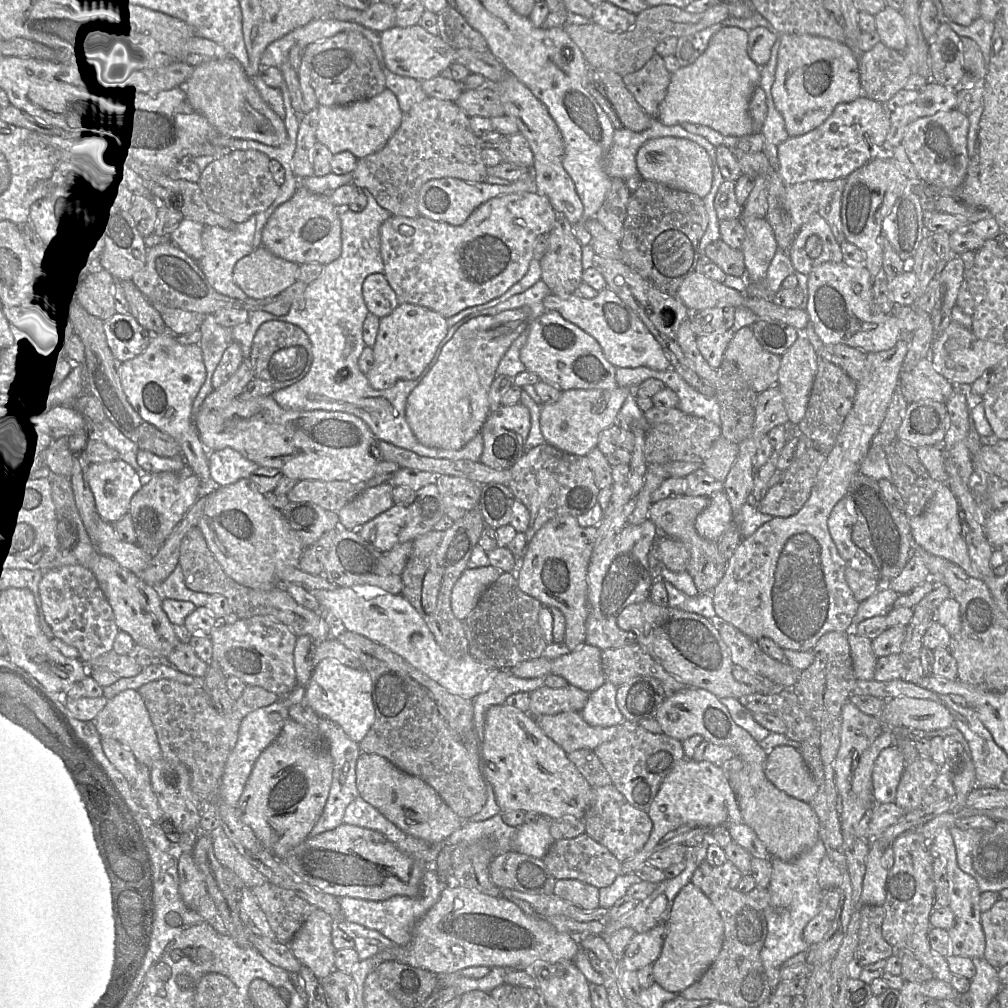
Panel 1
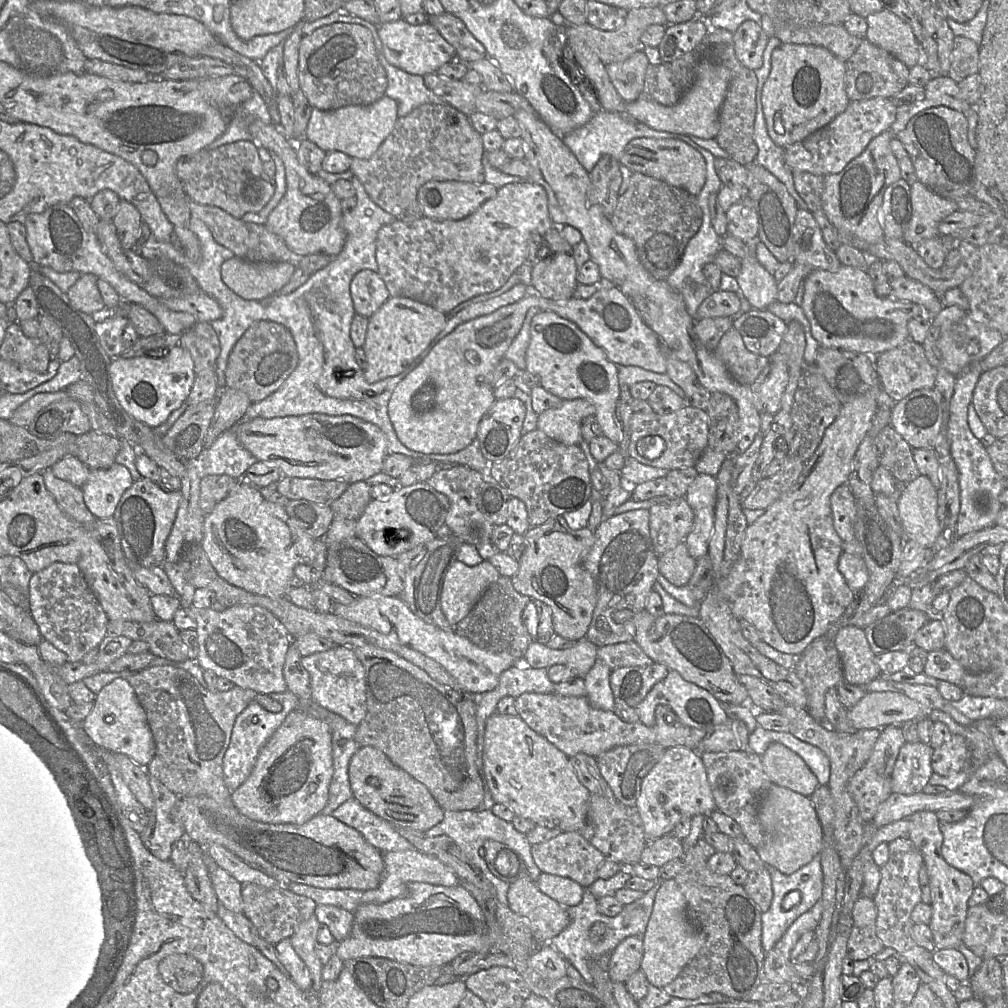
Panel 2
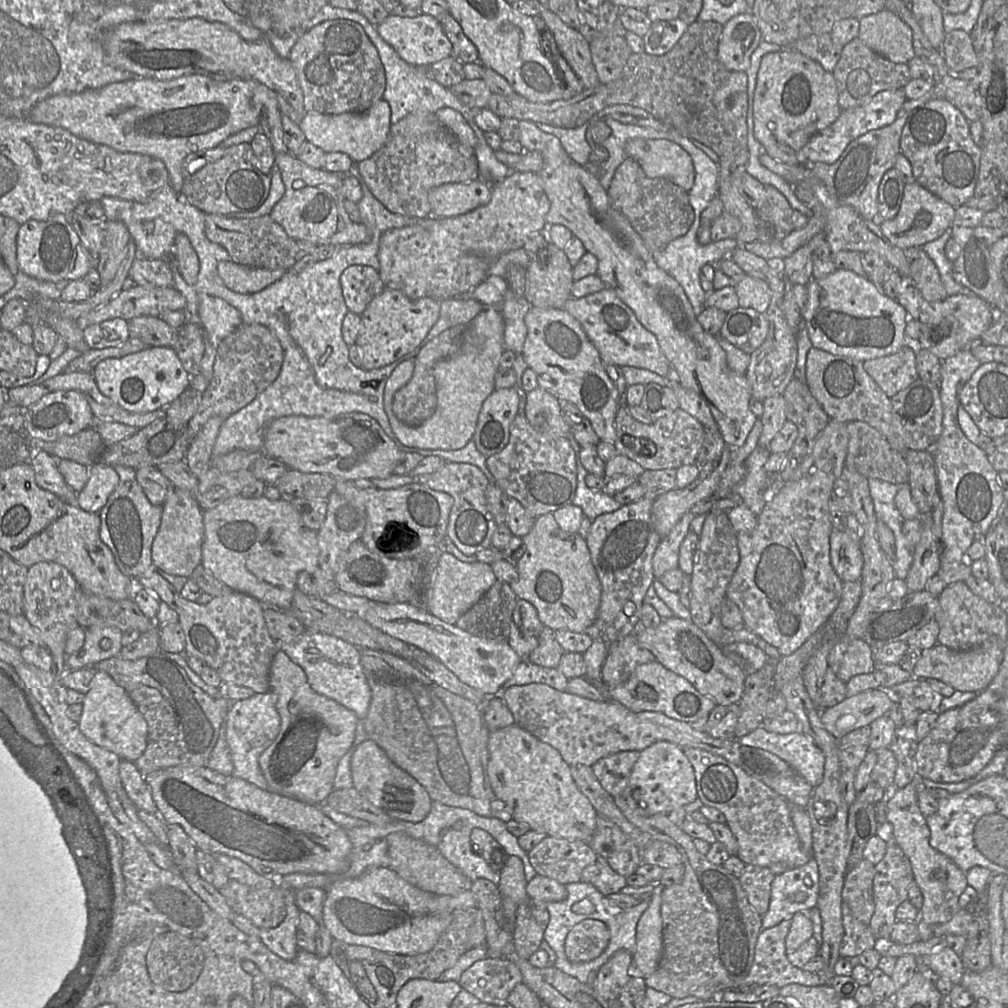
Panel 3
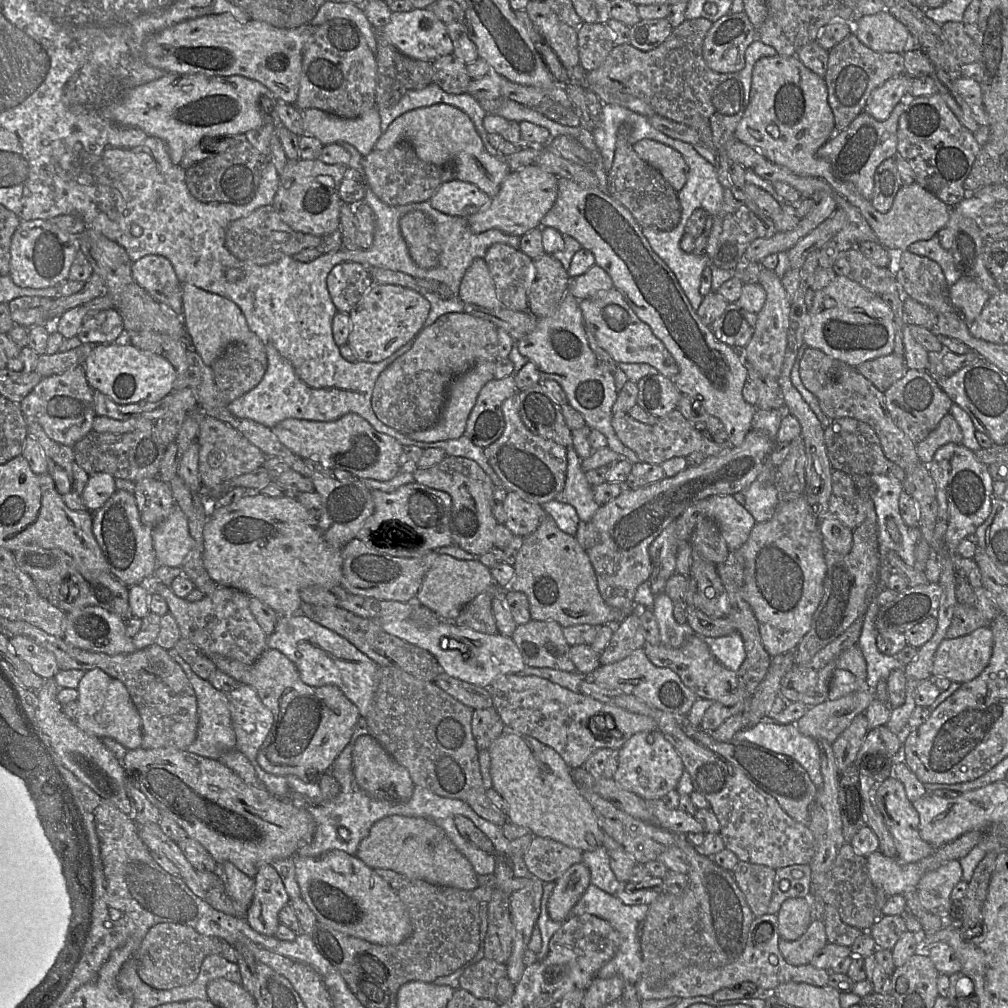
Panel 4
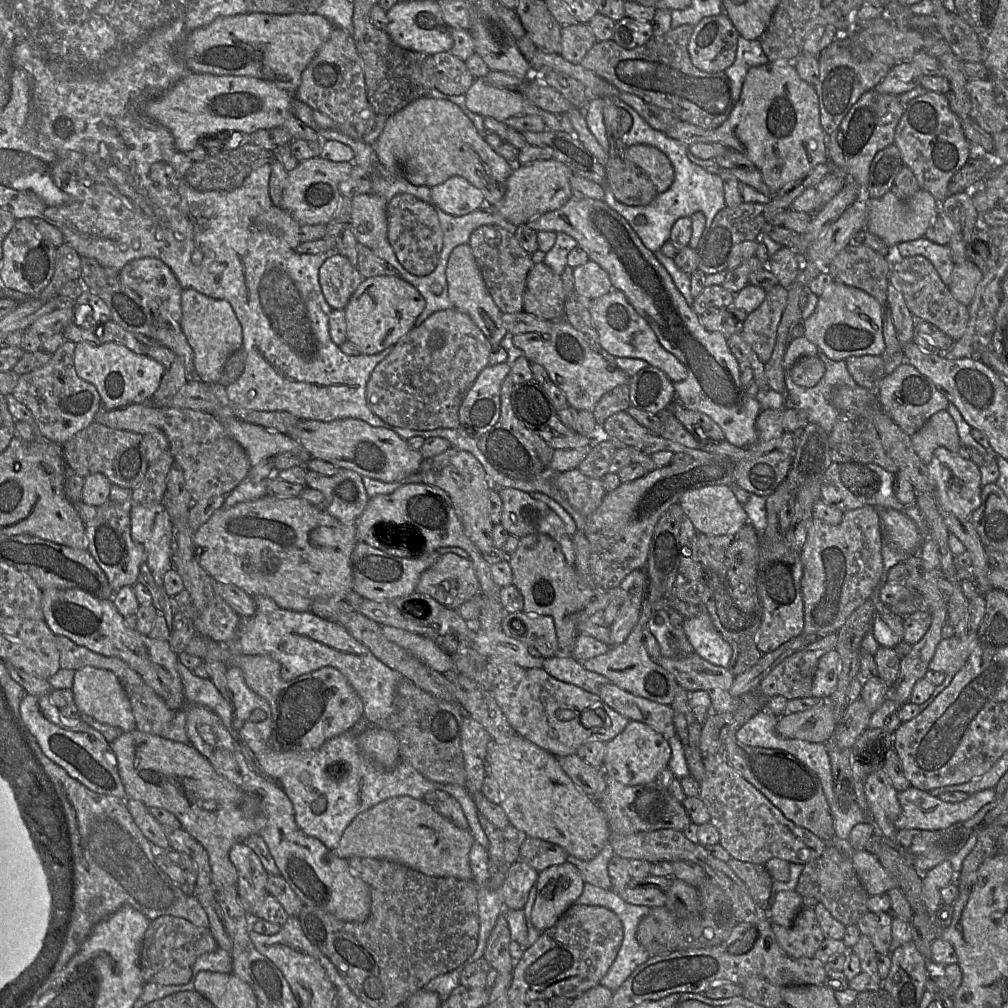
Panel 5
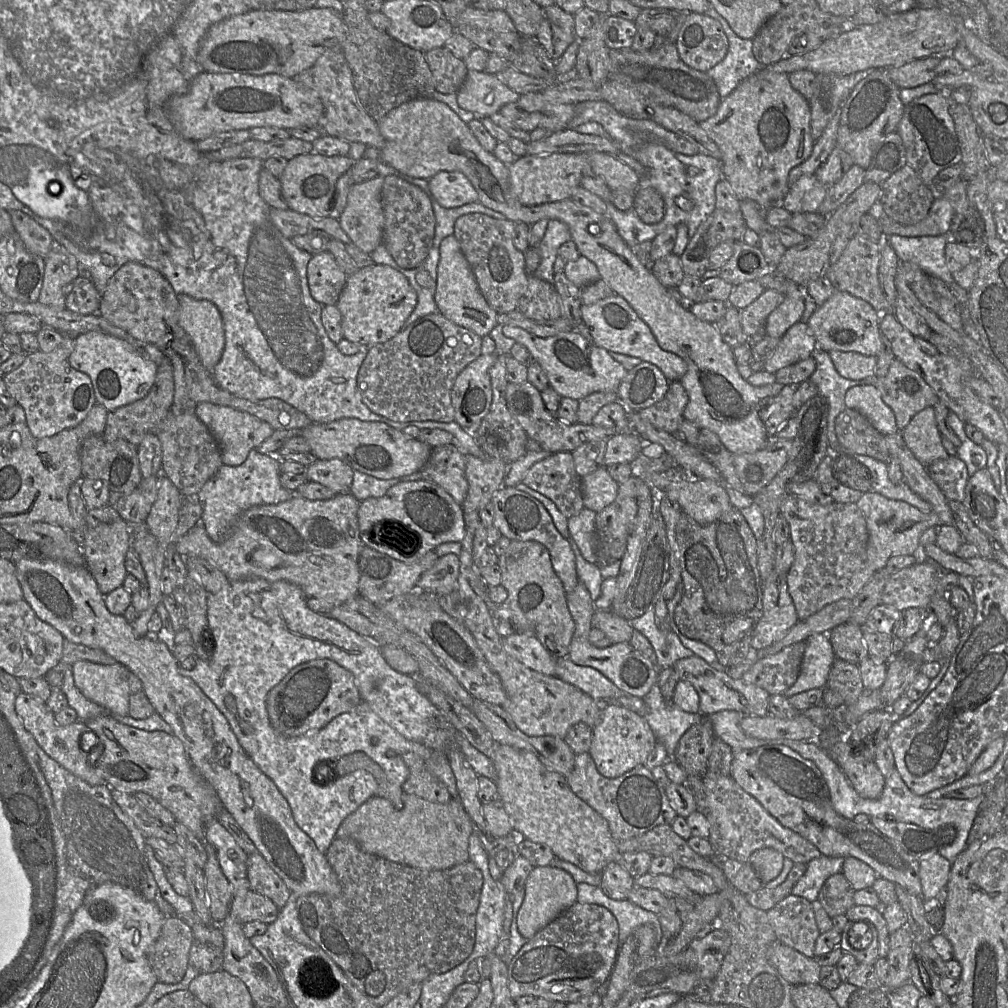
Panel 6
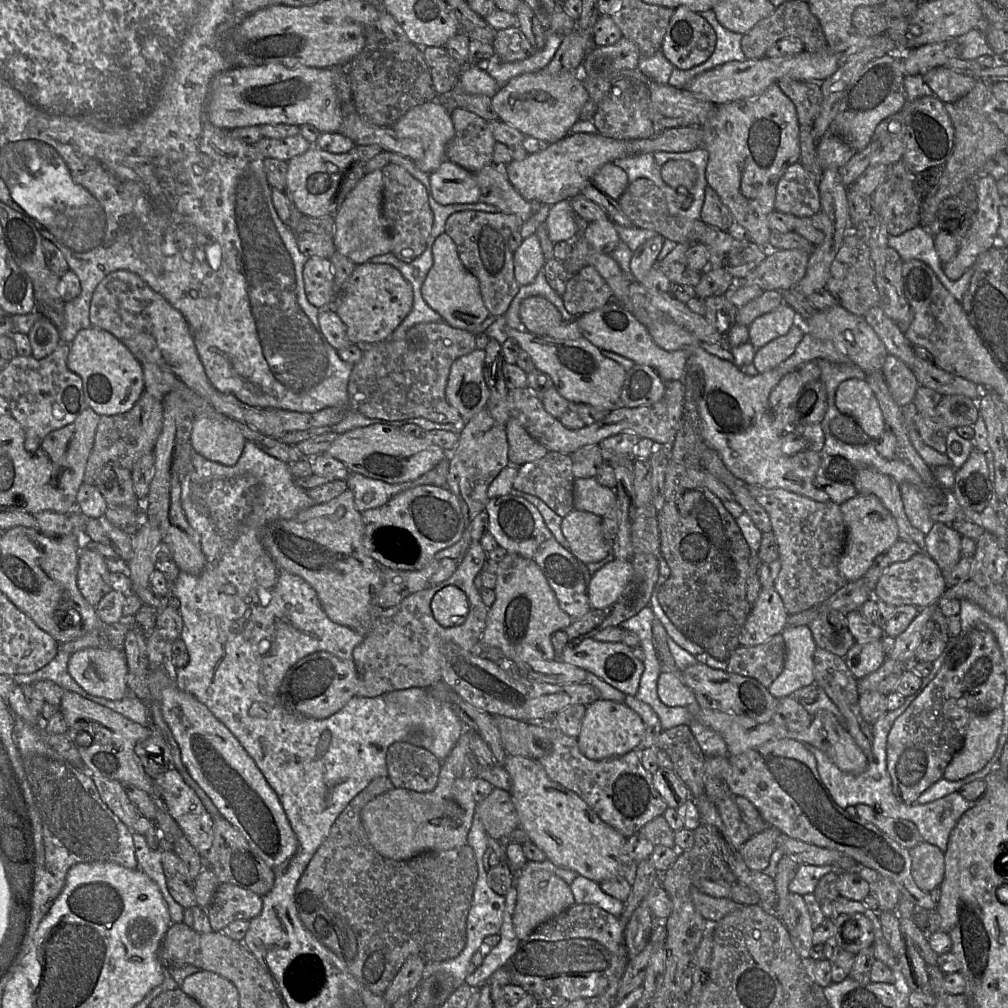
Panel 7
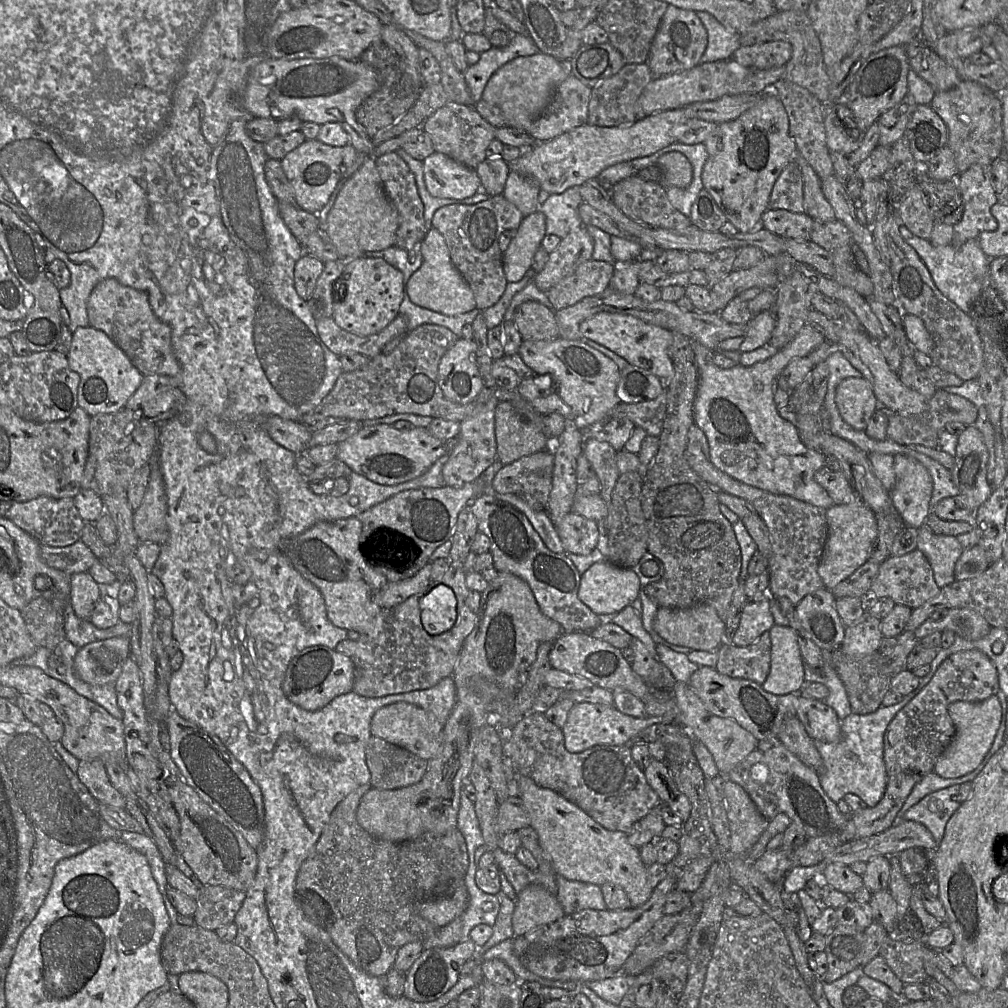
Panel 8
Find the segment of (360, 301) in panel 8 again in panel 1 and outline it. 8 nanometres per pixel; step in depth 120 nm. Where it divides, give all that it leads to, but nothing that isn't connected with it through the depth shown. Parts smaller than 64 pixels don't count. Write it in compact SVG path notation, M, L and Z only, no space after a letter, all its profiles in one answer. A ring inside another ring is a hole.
M399 304L391 314L380 318L372 347L374 362L366 374L369 385L375 390L384 390L398 381L417 379L435 357L447 333L446 318L439 313L419 305Z

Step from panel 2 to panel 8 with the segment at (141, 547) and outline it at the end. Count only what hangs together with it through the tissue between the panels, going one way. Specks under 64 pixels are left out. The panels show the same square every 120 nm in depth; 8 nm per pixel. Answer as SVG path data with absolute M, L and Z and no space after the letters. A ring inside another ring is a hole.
M88 571L72 574L70 603L76 616L90 619L103 591Z

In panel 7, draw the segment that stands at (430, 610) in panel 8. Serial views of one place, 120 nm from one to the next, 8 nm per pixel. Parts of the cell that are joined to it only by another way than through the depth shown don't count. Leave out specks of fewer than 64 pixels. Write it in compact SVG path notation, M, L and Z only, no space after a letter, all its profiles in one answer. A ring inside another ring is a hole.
M454 585L439 590L430 603L433 618L442 627L462 624L468 614L469 605L466 594Z

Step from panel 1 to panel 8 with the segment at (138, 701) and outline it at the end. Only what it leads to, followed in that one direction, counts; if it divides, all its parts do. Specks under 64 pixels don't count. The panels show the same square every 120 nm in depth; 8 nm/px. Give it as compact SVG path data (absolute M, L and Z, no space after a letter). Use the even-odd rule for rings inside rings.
M113 637L81 647L74 659L76 675L92 685L114 684L130 655L130 638Z

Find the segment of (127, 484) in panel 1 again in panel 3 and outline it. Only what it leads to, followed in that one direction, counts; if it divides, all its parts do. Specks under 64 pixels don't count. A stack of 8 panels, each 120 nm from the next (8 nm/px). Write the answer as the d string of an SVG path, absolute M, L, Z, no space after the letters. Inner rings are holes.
M94 463L89 468L88 482L83 490L77 493L78 505L85 511L99 513L119 483L119 475L113 466Z

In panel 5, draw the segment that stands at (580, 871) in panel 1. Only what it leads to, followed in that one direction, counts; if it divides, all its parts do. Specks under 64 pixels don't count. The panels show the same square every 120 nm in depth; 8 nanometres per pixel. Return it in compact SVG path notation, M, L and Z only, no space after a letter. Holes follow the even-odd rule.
M527 837L519 850L519 860L537 872L567 862L568 856L562 847L538 838Z

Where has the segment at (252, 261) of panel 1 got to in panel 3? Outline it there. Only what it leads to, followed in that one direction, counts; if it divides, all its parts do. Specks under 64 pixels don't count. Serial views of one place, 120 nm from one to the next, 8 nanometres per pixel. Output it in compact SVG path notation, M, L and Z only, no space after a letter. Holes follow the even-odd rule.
M231 260L219 262L217 269L224 284L230 290L242 294L261 291L279 280L286 272L282 268L269 270L249 267Z

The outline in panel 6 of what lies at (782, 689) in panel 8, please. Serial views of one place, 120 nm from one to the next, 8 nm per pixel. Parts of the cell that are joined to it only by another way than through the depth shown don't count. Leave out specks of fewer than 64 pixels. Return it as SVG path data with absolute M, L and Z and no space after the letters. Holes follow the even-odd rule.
M813 634L805 640L805 651L796 682L785 691L787 698L811 689L824 689L836 659L827 634Z

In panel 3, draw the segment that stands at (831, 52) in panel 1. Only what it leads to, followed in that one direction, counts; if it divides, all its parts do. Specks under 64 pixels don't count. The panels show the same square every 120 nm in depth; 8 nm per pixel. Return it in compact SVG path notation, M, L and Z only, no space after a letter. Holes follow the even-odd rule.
M781 49L763 56L753 97L753 134L771 158L799 165L797 155L800 149L811 136L834 123L841 112L835 78L832 72L825 71L817 61L791 49Z

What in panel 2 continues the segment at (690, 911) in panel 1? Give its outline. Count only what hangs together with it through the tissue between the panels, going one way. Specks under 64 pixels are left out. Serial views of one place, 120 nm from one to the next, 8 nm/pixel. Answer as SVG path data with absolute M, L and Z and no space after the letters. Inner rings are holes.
M675 878L661 883L643 938L643 957L640 970L649 984L663 988L680 974L699 953L705 943L704 934L693 926L686 913L687 902Z

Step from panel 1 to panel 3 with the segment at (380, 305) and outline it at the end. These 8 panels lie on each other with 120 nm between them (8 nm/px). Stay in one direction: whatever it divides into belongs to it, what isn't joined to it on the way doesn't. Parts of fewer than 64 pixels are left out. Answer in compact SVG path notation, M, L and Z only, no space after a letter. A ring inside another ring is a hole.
M367 265L348 266L340 276L340 284L348 310L358 315L386 288L378 271Z

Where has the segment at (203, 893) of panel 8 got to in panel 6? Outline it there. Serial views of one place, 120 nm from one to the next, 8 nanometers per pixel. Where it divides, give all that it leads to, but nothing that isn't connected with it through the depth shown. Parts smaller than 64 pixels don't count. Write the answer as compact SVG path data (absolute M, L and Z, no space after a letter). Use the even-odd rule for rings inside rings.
M248 890L233 896L228 914L241 924L260 921L269 925L277 919L279 910L268 897Z

